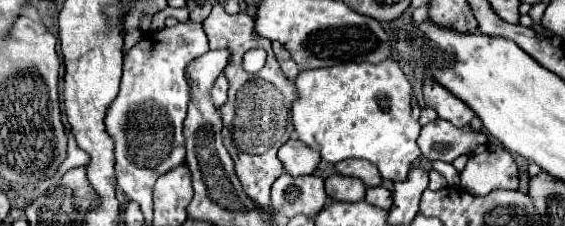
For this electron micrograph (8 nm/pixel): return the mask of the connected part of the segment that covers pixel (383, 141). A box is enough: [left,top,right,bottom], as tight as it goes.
[292,60,420,182]

